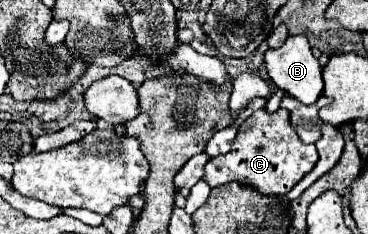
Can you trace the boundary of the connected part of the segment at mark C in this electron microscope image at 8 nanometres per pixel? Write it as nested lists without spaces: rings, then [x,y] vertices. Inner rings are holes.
[[[279,108],[269,114],[265,110],[257,110],[249,116],[237,132],[231,150],[223,156],[211,158],[205,166],[205,182],[209,186],[223,186],[227,182],[241,182],[257,188],[261,194],[283,196],[287,194],[313,166],[317,164],[317,148],[315,144],[303,144],[289,126],[289,112]]]

